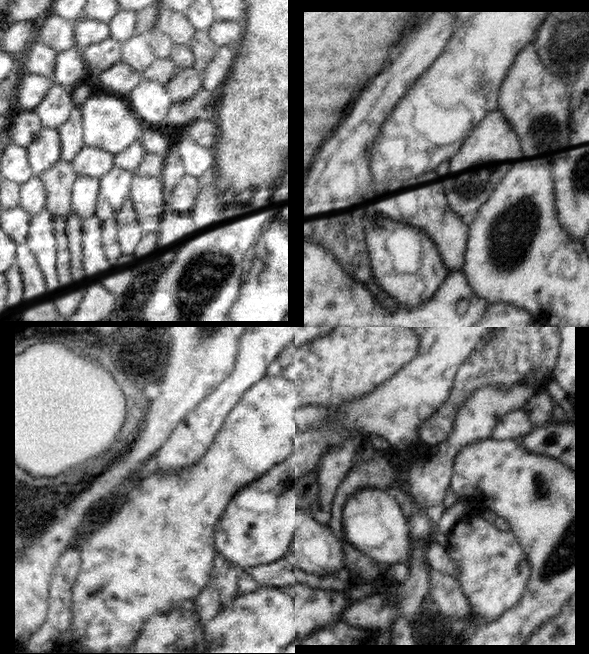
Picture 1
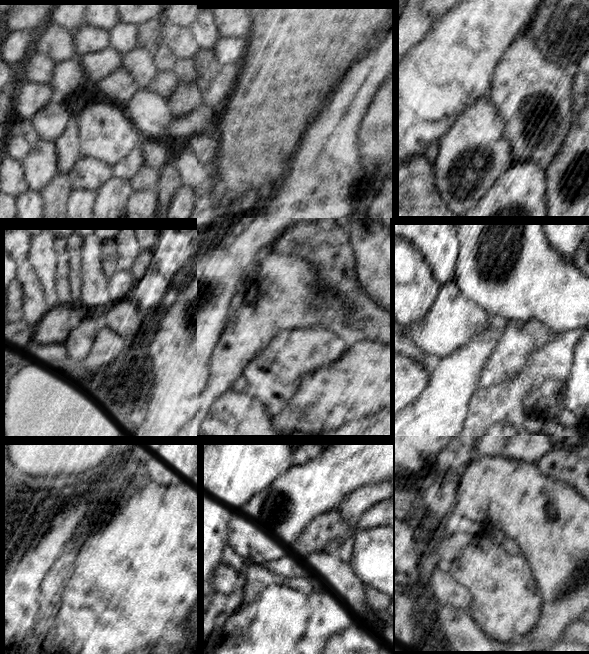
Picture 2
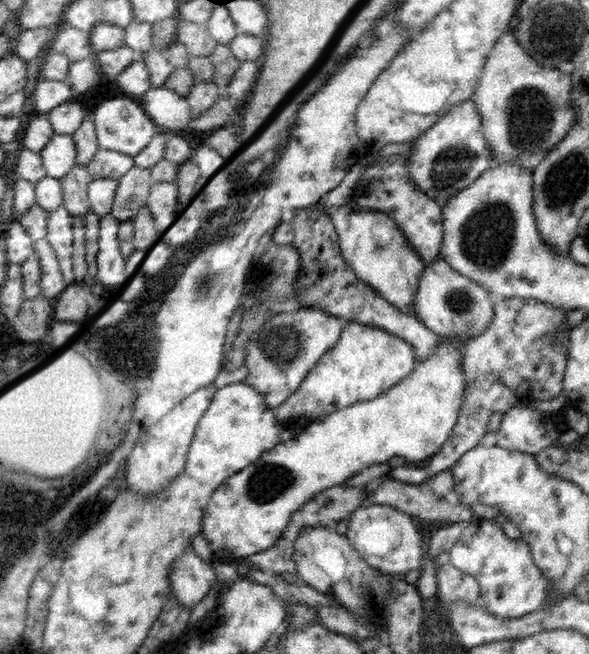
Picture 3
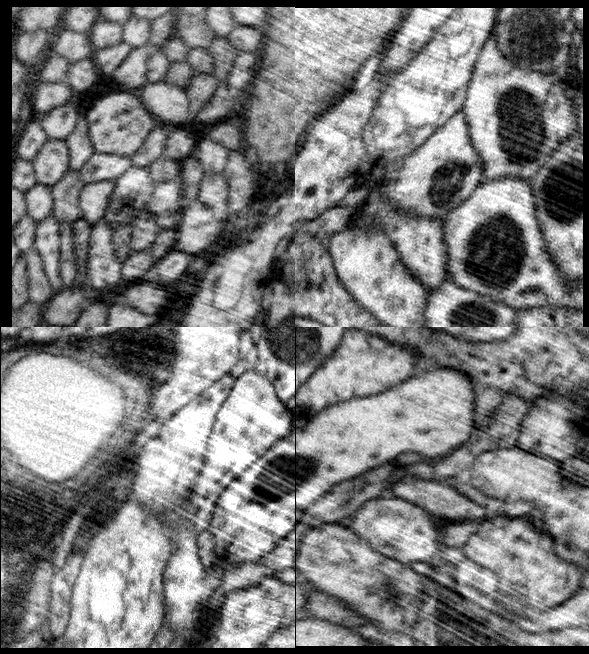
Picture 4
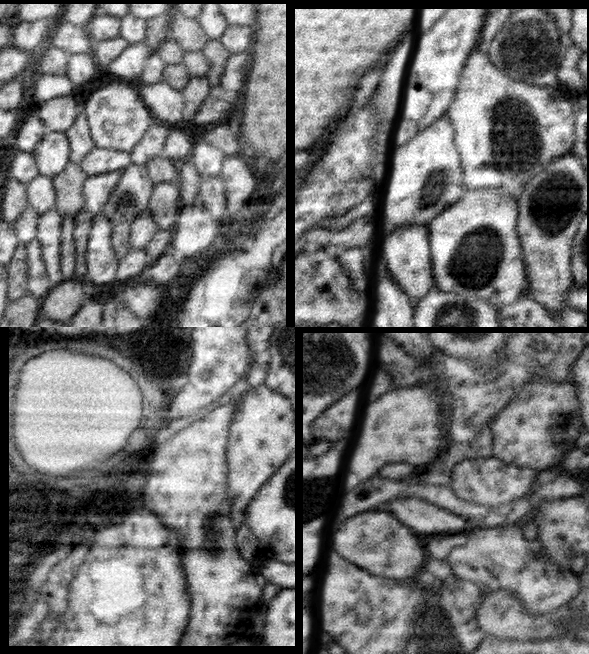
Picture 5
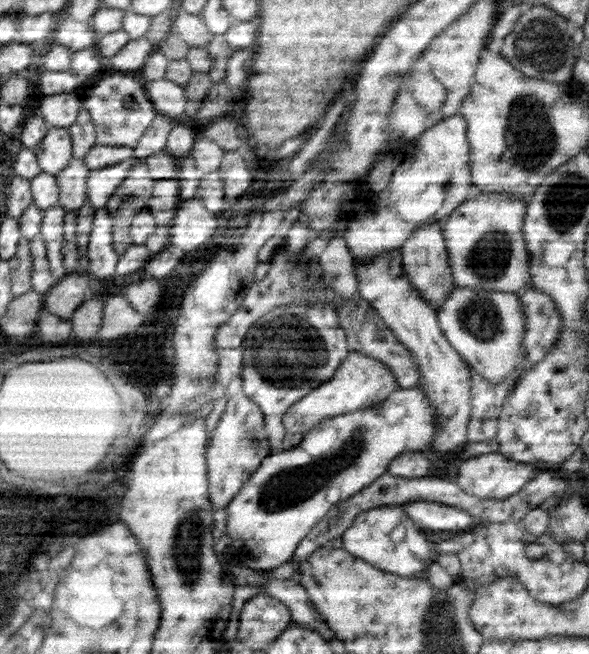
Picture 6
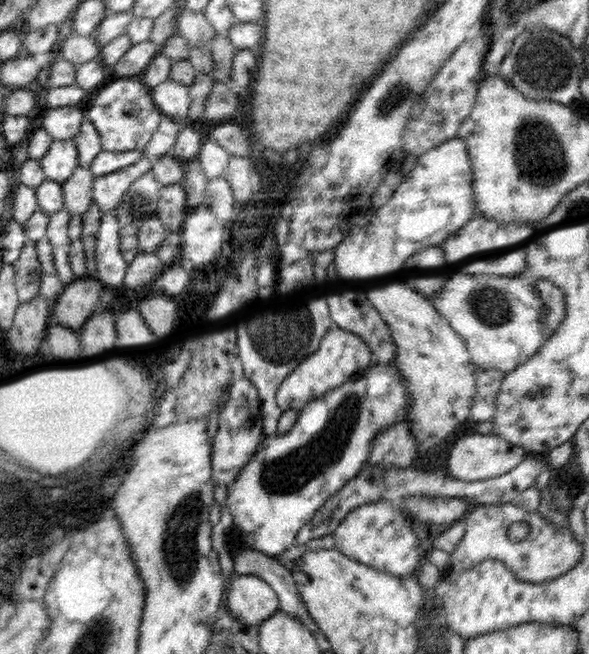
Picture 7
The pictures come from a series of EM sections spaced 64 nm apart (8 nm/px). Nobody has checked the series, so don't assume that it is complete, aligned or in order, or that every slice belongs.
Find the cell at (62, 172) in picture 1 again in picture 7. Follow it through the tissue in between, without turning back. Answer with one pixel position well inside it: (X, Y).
(78, 190)

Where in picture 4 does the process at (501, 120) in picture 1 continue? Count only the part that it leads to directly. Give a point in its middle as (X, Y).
(437, 177)

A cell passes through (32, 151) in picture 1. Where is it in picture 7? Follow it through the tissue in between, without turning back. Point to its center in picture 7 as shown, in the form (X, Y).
(59, 162)

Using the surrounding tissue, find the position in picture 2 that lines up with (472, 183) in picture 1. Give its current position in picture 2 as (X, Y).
(471, 182)

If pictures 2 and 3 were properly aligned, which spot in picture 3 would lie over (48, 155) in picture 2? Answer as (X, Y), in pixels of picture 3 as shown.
(64, 147)

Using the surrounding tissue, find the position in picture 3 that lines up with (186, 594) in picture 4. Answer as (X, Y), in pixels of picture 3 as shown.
(189, 585)

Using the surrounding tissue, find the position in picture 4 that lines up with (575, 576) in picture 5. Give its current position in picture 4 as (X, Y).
(586, 566)

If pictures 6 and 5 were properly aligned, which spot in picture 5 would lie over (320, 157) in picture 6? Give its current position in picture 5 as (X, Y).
(332, 167)

